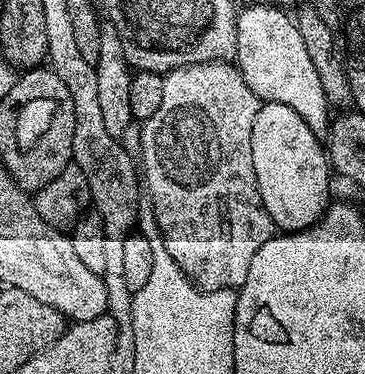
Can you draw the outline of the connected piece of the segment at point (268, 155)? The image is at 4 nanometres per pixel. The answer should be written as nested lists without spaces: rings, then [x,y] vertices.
[[[262,102],[259,113],[255,113],[251,165],[255,165],[259,197],[278,232],[306,231],[324,215],[331,202],[331,164],[326,148],[303,118],[287,105]]]

